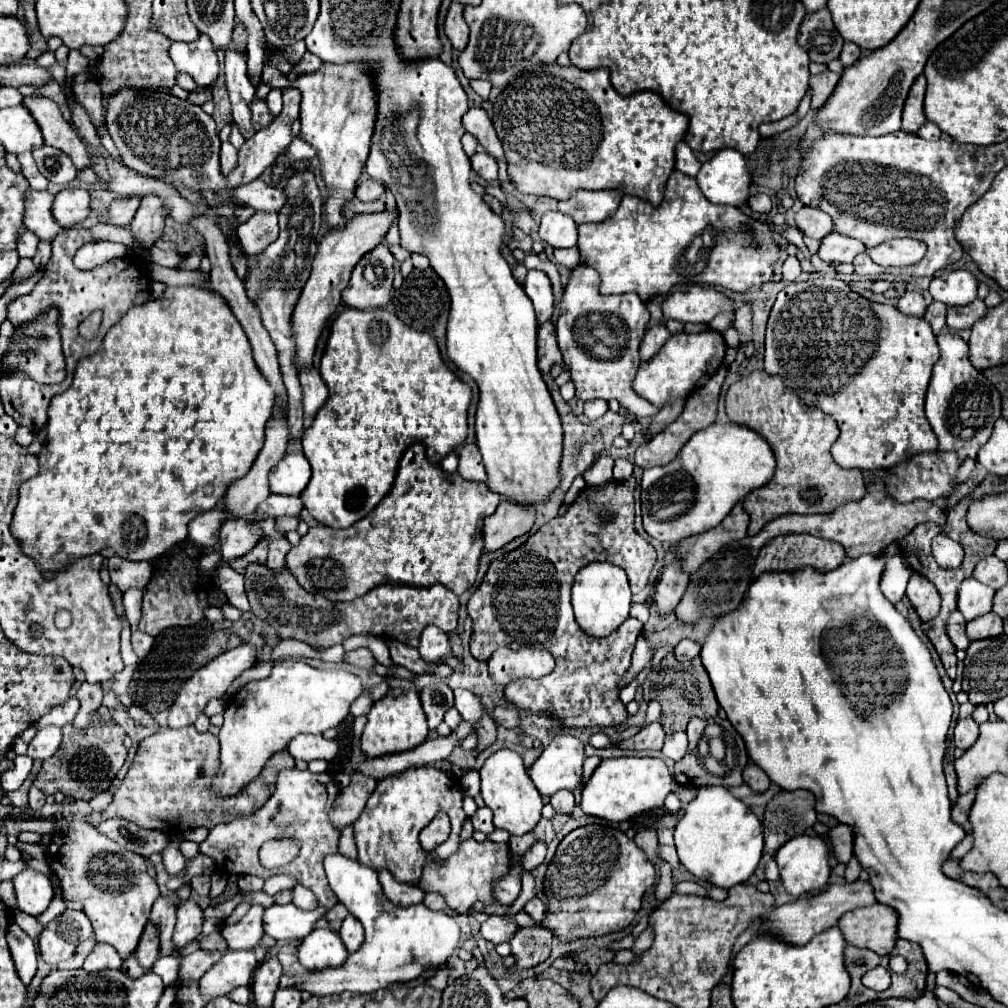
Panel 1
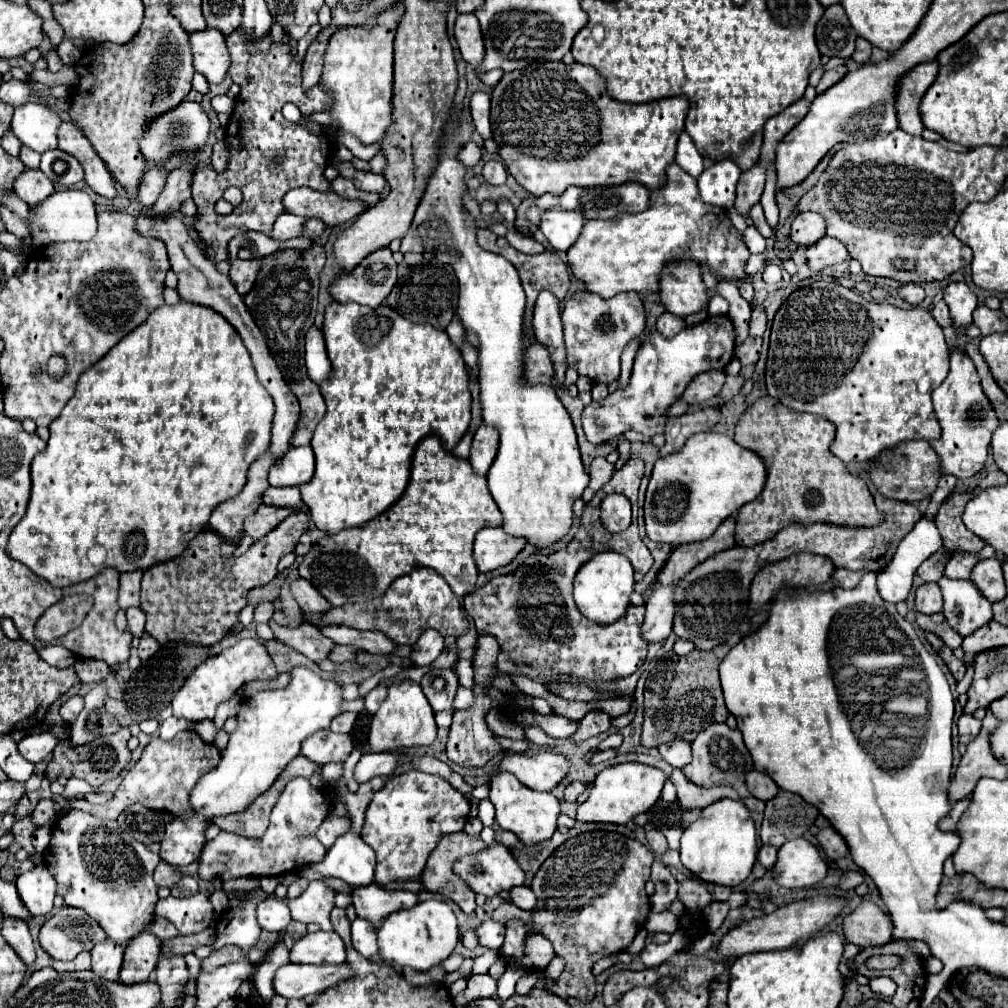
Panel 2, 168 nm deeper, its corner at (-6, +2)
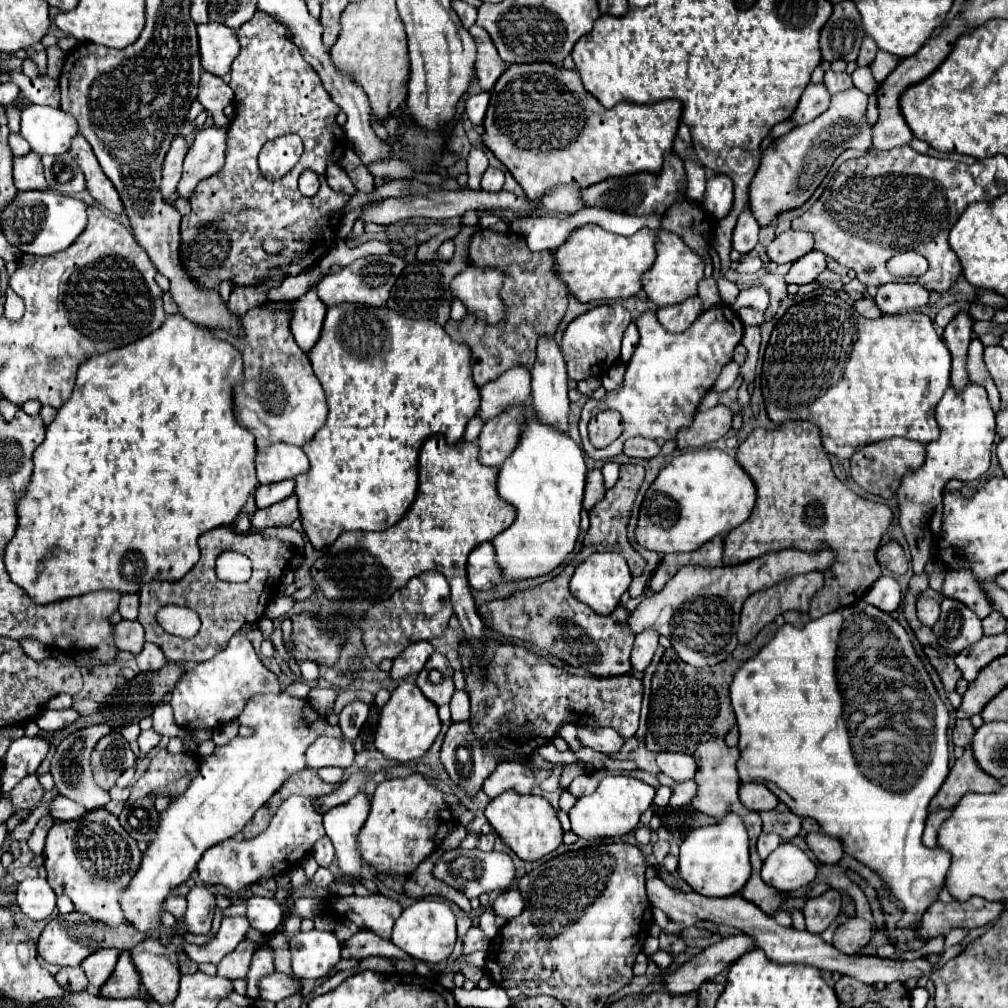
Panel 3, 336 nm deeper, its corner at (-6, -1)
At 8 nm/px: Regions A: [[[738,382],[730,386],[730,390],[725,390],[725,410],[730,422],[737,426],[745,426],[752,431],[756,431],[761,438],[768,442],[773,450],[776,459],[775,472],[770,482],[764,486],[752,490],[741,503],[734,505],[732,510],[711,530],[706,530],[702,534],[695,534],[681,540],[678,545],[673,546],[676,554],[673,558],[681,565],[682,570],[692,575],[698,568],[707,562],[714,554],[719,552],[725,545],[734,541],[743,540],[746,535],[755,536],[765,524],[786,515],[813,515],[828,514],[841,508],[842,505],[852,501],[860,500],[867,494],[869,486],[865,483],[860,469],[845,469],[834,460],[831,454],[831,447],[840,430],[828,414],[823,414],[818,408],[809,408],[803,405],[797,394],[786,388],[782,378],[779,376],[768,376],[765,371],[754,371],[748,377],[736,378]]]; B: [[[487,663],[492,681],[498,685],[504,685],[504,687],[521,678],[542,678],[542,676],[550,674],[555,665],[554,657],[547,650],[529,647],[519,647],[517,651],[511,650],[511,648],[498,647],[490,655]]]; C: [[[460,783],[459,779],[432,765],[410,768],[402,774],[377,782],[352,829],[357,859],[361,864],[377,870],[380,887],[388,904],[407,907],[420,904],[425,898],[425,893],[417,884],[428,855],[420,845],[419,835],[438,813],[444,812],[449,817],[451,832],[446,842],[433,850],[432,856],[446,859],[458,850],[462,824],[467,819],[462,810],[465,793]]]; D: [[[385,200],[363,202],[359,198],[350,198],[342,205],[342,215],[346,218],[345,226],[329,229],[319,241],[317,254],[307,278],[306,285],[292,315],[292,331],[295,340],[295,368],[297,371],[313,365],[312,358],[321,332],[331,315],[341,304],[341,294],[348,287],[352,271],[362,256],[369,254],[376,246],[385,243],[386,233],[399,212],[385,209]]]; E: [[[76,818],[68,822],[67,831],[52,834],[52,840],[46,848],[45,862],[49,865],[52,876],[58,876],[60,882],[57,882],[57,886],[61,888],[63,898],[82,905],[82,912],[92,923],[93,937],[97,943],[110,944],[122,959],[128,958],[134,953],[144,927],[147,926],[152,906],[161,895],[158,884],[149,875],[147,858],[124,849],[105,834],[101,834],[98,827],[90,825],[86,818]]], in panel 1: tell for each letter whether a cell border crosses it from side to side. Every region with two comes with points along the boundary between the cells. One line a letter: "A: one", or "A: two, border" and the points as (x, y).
A: two, border (741, 502), (741, 506), (748, 516), (747, 534)
B: one
C: two, border (377, 871), (385, 869), (397, 881), (416, 885)
D: two, border (384, 210), (357, 213), (346, 220)
E: one

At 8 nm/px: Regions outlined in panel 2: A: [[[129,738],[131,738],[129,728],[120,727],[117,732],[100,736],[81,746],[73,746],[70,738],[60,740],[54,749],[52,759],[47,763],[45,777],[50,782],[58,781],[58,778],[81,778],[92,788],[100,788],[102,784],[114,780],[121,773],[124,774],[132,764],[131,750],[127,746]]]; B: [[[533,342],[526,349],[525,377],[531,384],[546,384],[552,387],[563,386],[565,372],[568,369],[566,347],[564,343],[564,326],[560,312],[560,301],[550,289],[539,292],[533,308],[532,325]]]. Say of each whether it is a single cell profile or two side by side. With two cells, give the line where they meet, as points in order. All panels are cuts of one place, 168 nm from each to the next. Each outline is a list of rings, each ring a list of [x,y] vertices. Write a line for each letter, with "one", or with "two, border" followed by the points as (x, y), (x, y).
A: one
B: two, border (534, 339), (547, 349), (551, 357), (554, 368), (551, 384)

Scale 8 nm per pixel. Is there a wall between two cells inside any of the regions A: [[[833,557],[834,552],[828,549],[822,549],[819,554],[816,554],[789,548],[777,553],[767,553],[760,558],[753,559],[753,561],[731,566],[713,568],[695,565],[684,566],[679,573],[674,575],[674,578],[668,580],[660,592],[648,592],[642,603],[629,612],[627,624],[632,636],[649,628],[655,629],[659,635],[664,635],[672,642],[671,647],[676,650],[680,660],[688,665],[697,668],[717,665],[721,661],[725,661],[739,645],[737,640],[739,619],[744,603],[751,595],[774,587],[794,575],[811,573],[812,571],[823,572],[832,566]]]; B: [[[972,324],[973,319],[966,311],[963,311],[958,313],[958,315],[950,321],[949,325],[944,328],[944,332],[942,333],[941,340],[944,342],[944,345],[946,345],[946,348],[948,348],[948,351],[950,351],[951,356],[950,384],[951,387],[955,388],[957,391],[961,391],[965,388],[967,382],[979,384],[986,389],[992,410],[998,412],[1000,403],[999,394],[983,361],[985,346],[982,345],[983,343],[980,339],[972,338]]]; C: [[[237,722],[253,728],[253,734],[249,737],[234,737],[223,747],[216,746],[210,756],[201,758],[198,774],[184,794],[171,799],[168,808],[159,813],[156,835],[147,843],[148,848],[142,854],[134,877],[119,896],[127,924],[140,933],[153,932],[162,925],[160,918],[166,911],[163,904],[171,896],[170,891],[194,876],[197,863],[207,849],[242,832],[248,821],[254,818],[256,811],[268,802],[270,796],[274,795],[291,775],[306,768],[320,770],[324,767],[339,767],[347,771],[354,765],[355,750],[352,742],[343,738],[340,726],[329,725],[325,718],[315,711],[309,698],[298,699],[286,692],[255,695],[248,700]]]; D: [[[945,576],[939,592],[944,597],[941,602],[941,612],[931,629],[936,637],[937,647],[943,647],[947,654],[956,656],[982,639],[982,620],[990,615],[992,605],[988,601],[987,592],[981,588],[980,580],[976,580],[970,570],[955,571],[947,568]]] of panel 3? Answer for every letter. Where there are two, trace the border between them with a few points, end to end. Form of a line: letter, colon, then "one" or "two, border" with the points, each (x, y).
A: one
B: two, border (973, 339), (966, 350), (965, 372), (968, 381)
C: two, border (342, 738), (332, 735), (319, 736), (305, 750), (305, 759), (308, 767)
D: two, border (944, 598), (954, 598), (962, 602), (981, 620)

